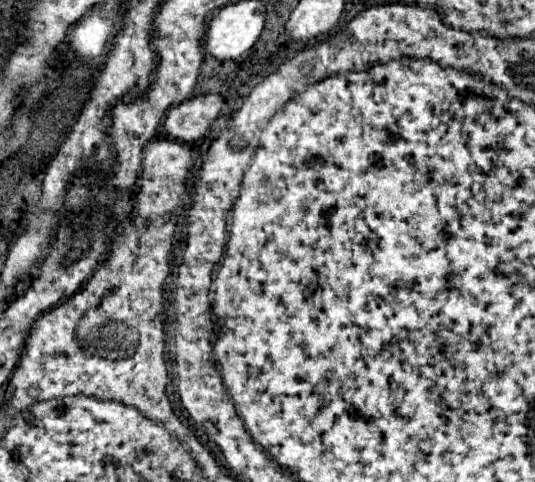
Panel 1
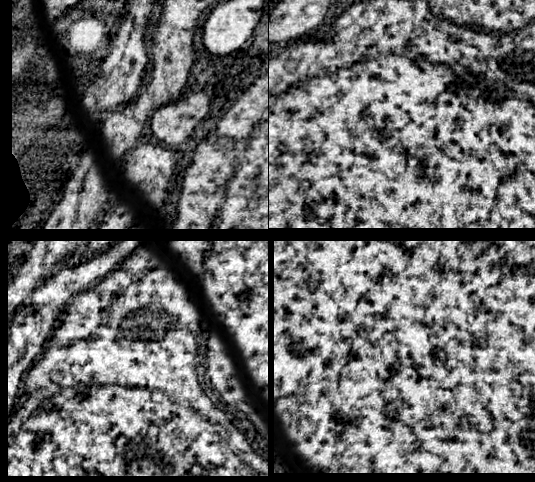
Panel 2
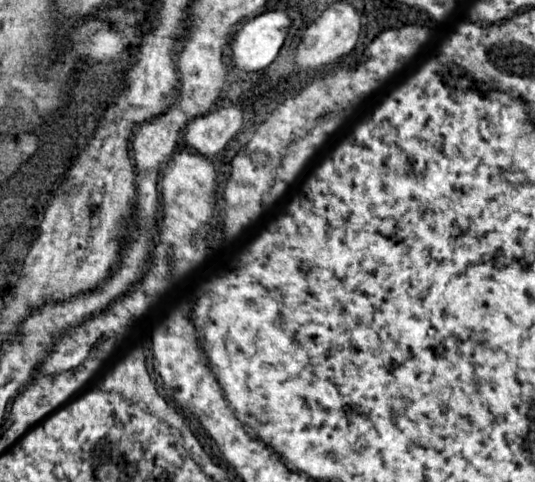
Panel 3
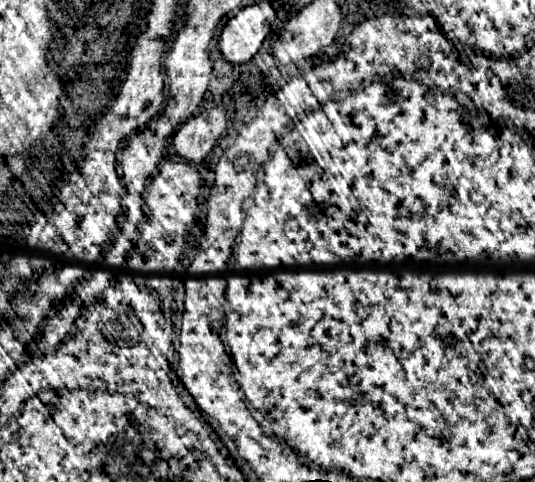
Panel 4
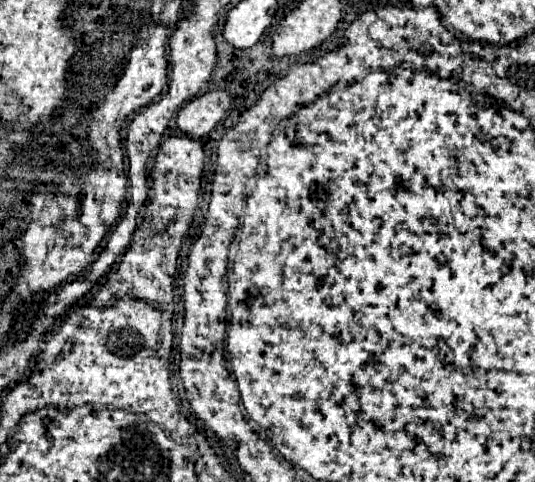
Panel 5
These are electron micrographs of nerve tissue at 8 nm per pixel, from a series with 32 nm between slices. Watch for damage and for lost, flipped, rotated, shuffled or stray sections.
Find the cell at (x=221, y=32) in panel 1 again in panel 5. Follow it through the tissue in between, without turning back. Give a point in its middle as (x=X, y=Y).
(x=245, y=23)

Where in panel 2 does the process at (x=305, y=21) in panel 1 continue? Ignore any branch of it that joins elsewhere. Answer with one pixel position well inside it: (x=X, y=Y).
(x=302, y=10)

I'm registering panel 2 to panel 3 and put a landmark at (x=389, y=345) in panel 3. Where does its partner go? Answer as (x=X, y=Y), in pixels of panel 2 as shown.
(x=388, y=352)

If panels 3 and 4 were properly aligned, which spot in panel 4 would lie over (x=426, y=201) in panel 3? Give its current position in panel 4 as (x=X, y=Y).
(x=437, y=242)

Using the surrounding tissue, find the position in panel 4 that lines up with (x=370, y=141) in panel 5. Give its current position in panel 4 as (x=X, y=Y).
(x=369, y=161)

